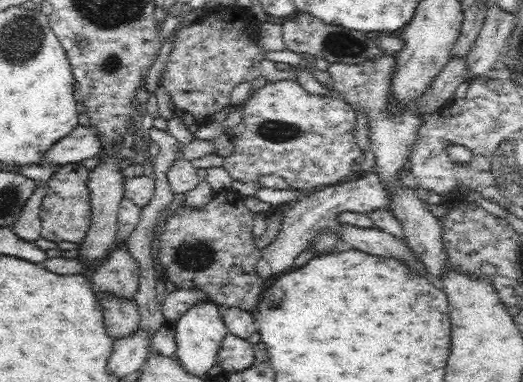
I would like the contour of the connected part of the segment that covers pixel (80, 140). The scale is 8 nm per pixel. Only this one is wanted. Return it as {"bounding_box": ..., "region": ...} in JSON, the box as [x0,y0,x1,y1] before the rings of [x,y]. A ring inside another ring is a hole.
{"bounding_box":[42,125,102,167],"region":[[[78,125],[66,138],[52,146],[42,164],[58,164],[60,167],[66,164],[79,163],[88,158],[93,158],[102,153],[102,143],[96,129],[92,126]]]}

